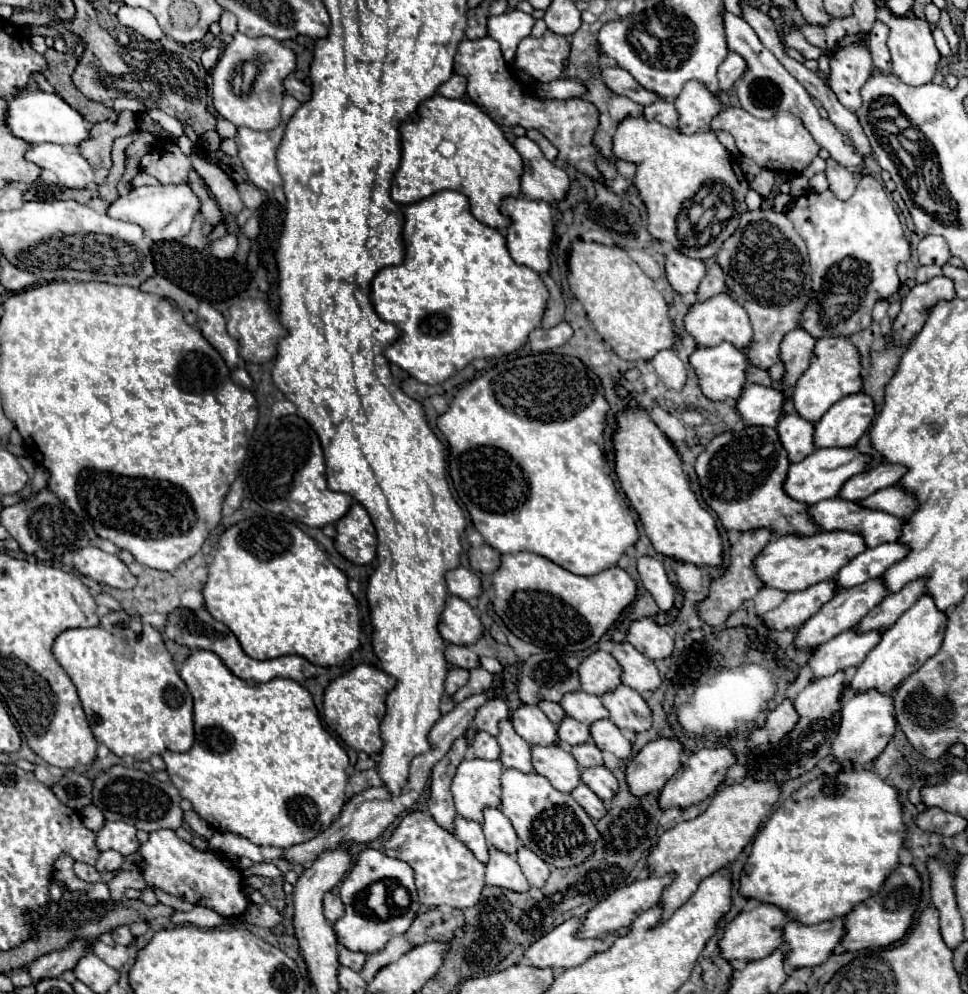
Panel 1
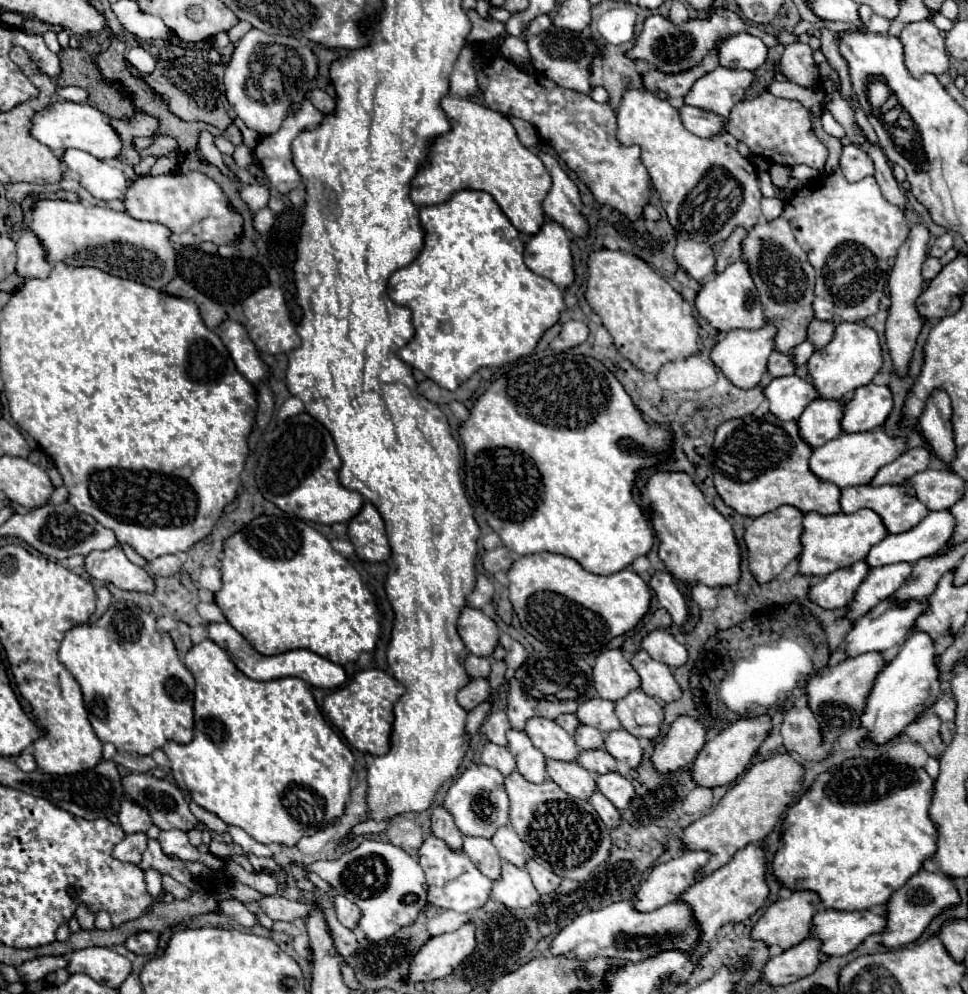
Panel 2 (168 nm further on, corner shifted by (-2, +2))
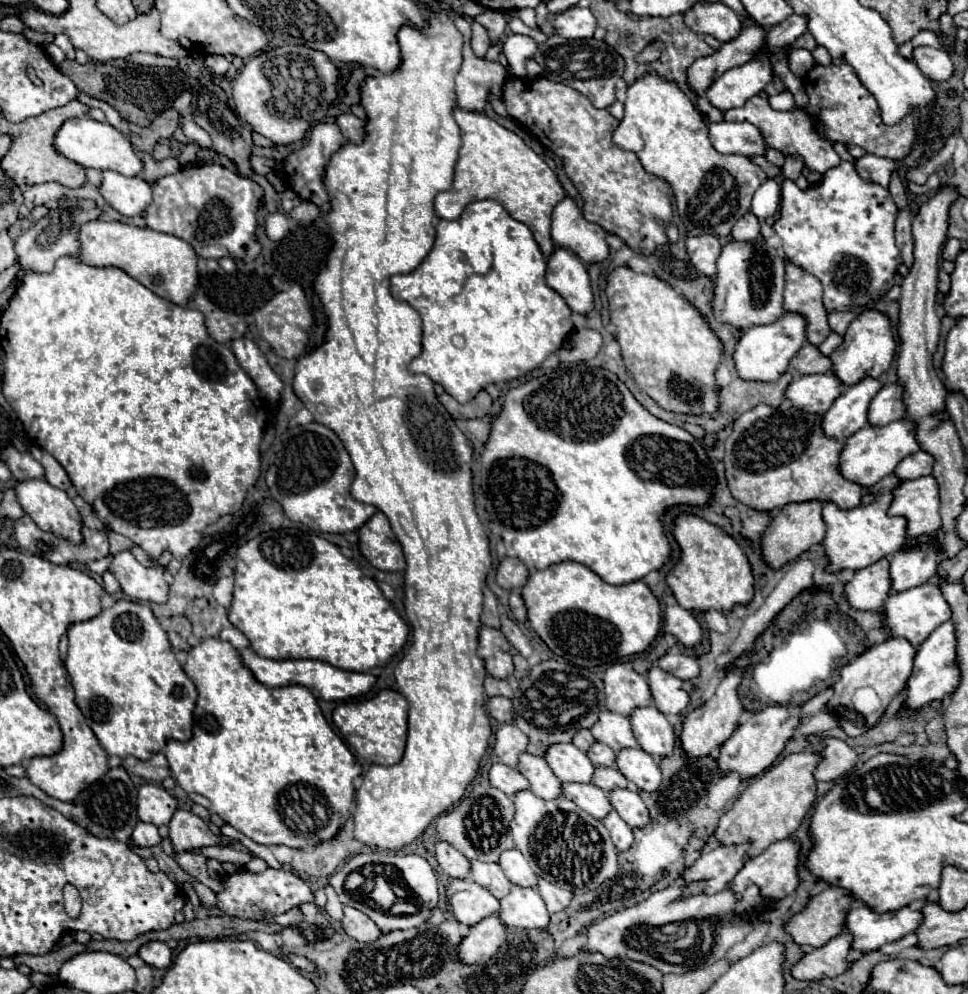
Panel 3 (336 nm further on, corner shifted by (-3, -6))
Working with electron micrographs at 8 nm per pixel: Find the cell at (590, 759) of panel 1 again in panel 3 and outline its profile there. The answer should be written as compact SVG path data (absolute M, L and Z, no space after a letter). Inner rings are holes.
M596 767L592 775L592 783L604 791L628 787L628 779L616 767Z

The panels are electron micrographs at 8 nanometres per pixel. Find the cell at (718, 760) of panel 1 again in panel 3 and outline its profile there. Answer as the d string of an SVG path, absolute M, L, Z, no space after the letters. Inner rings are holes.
M766 707L760 713L754 713L744 725L740 725L732 737L720 747L720 755L716 759L720 773L730 775L738 773L742 779L752 779L760 773L764 773L780 755L786 741L792 737L794 729L798 727L798 711L800 707Z

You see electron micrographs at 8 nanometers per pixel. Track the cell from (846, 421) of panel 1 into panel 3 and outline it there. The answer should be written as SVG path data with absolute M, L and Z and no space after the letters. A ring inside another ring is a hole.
M886 385L882 387L874 399L870 401L868 409L868 423L874 427L888 425L890 421L898 421L904 417L904 403L902 403L902 385Z

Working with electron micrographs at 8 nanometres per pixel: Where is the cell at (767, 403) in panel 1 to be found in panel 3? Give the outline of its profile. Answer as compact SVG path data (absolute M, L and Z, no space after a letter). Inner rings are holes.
M798 375L790 381L784 391L784 397L792 403L794 409L806 413L826 413L834 399L844 391L844 385L832 375Z

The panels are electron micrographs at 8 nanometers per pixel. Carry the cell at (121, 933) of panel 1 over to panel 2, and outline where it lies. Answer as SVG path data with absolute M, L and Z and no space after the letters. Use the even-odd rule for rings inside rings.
M137 933L125 941L125 947L135 955L155 955L159 947L159 939L155 933Z

